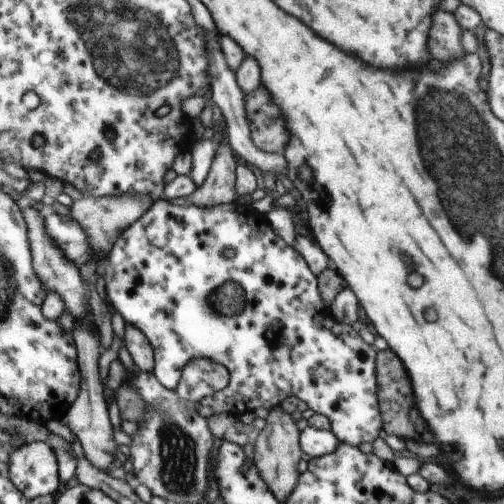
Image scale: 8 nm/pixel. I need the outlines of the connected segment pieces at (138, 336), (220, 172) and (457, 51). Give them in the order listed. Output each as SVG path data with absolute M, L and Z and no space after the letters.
M131 323L127 324L124 344L130 353L139 370L151 373L156 366L156 357L154 348L149 342L149 337L145 333Z
M228 136L227 141L219 144L218 151L213 161L208 178L205 179L203 186L199 187L190 197L178 198L177 200L170 200L171 204L187 207L189 205L195 205L204 209L213 208L223 203L232 203L237 200L236 191L236 168L238 167L235 162L235 152L229 143Z
M444 11L433 12L429 30L429 54L431 58L446 63L465 53L459 38L462 30L451 13Z

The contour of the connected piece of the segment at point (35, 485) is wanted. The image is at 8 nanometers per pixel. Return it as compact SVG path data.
M34 441L17 447L16 450L12 452L10 472L8 475L17 485L17 488L20 488L21 492L23 492L27 498L30 498L31 501L37 497L47 495L56 496L64 487L60 481L58 456L47 441Z

